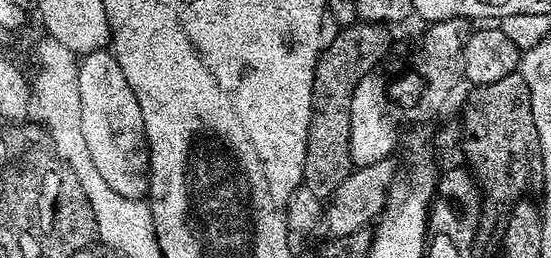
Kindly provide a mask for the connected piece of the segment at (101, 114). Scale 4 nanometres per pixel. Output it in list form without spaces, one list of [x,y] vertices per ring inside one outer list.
[[[113,51],[88,52],[78,65],[80,78],[80,130],[84,130],[84,142],[92,153],[92,163],[100,170],[104,182],[124,194],[124,198],[141,200],[150,191],[150,147],[144,130],[144,114],[140,114],[140,102],[120,70]]]

